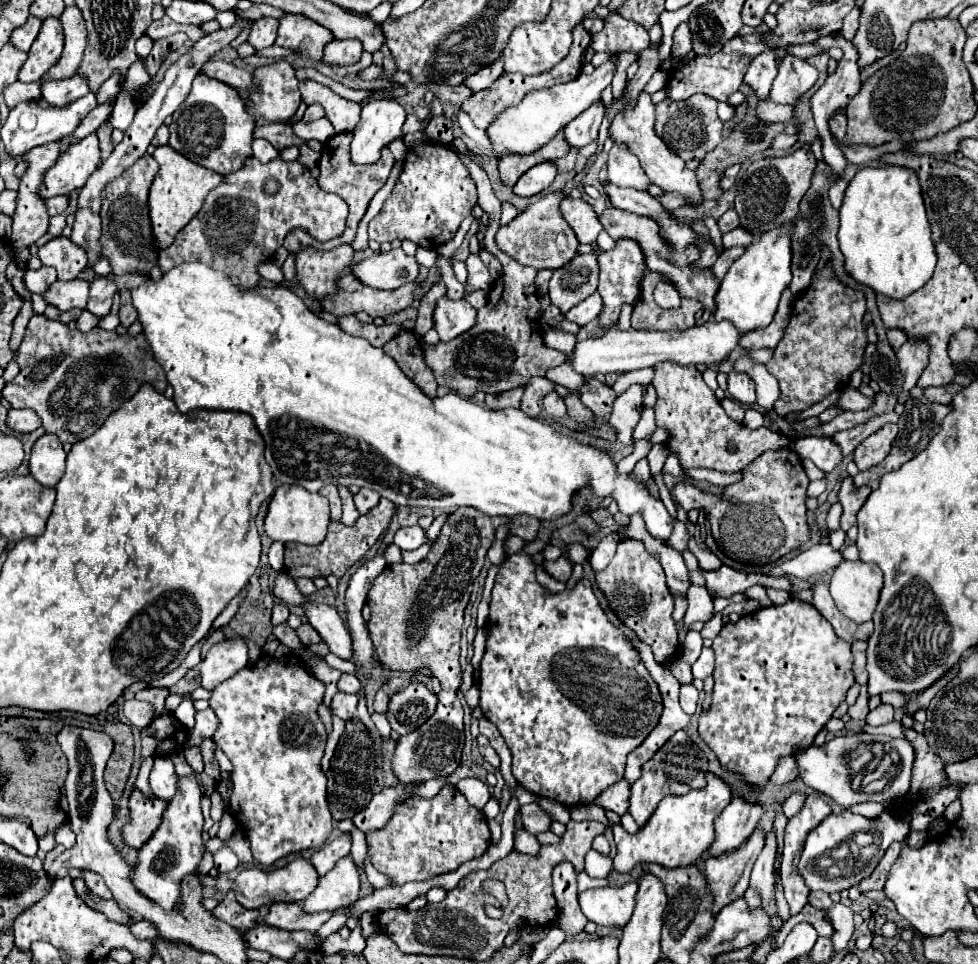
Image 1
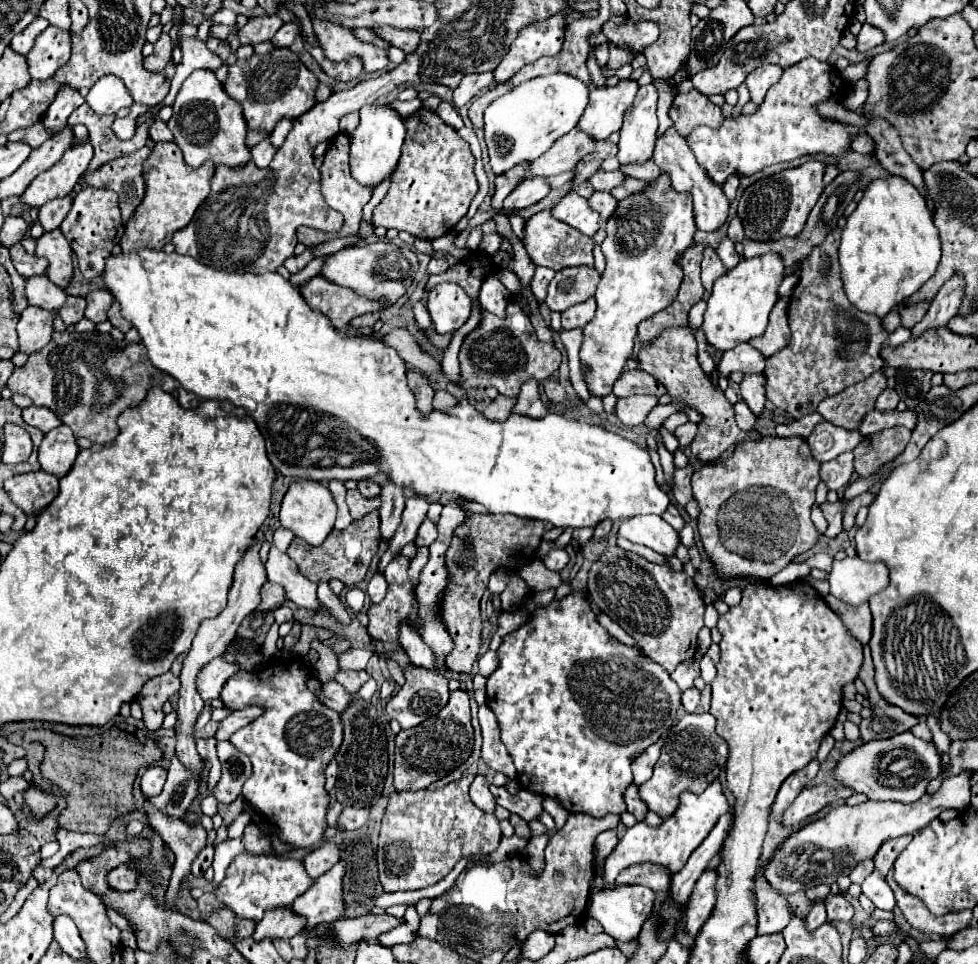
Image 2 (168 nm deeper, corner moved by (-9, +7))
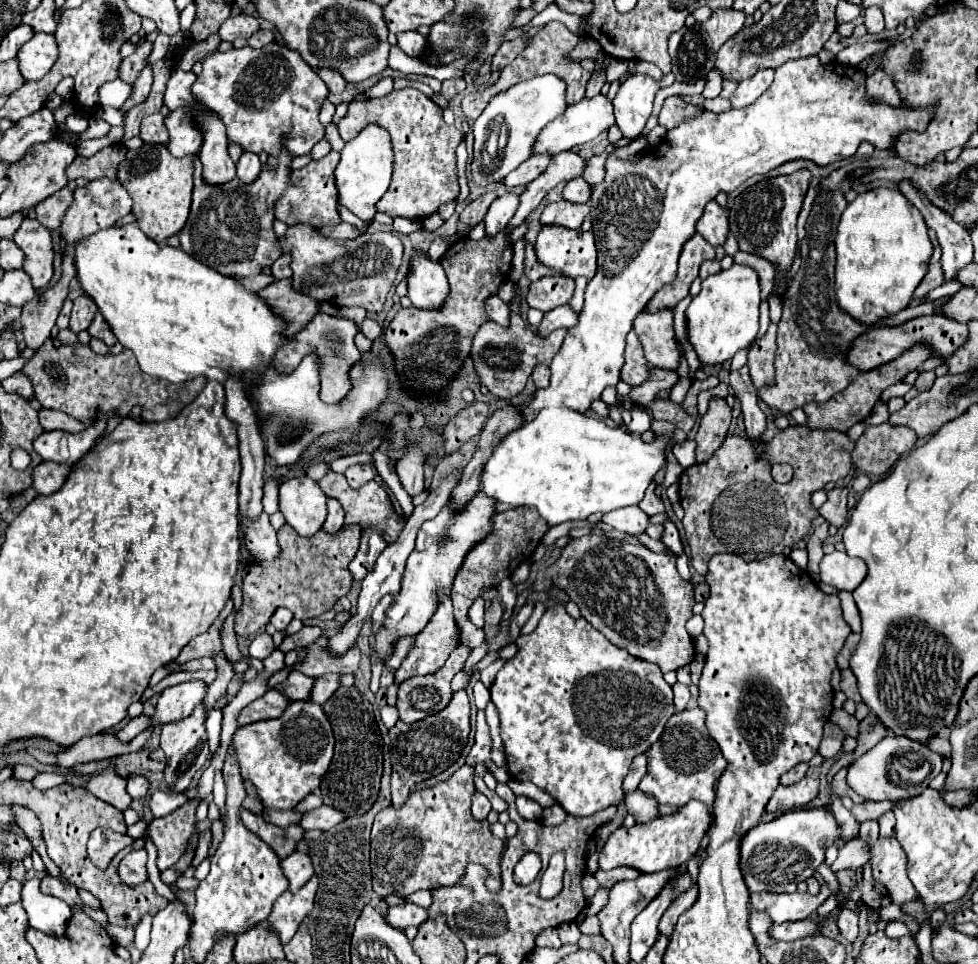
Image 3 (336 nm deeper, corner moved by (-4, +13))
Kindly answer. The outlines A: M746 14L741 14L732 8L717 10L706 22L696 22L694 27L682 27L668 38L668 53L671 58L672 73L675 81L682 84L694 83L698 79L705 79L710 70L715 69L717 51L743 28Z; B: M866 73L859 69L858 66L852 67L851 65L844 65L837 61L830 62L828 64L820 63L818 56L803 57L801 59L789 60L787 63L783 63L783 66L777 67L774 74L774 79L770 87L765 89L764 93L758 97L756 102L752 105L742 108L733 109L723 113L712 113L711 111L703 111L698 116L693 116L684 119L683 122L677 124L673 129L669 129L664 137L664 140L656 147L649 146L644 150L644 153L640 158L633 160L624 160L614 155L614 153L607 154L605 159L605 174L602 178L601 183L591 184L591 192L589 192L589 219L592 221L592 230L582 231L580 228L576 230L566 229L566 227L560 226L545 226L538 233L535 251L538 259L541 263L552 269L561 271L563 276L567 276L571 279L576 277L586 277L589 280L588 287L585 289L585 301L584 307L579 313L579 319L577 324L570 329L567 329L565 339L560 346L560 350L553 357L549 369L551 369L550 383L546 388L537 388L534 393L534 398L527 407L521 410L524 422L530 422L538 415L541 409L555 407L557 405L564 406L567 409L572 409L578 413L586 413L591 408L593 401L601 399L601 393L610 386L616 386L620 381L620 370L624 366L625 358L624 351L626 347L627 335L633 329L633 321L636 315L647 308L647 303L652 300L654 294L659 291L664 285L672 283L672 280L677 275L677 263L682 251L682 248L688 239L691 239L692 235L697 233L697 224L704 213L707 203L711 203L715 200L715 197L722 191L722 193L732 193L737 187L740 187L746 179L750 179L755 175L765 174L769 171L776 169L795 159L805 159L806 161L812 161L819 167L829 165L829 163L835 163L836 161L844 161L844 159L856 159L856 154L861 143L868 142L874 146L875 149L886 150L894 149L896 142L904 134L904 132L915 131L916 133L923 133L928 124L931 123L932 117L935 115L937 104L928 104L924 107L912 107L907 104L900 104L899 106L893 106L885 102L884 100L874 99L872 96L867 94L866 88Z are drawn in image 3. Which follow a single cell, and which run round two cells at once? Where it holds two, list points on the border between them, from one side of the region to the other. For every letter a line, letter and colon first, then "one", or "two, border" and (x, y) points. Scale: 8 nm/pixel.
A: one
B: two, border (590, 232), (593, 234), (596, 247), (596, 269), (593, 277), (589, 280)

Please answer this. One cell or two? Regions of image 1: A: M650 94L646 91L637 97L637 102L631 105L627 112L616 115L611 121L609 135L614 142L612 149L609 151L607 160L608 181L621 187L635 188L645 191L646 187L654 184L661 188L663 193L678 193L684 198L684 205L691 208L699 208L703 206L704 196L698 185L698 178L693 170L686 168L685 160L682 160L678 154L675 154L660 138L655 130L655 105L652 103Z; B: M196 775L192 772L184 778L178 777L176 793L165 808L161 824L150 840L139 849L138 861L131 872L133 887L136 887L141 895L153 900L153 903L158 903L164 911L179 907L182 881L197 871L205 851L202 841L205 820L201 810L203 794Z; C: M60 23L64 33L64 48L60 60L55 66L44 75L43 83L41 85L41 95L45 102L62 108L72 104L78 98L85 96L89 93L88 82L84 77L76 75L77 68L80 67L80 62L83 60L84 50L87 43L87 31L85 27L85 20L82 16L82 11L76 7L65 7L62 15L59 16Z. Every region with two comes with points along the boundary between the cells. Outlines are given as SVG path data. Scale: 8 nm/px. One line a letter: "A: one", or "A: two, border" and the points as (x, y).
A: two, border (614, 143), (623, 143), (637, 157), (643, 172), (651, 183)
B: one
C: two, border (75, 75), (63, 79), (43, 81)

